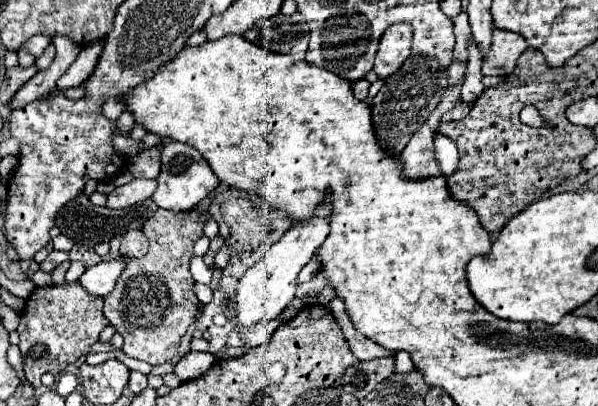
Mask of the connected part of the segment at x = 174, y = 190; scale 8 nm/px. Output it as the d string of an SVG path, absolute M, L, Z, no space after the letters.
M167 141L161 153L161 175L157 177L157 191L153 193L153 201L169 211L189 211L199 201L203 201L217 185L219 179L205 161L205 157L191 145L179 141Z

